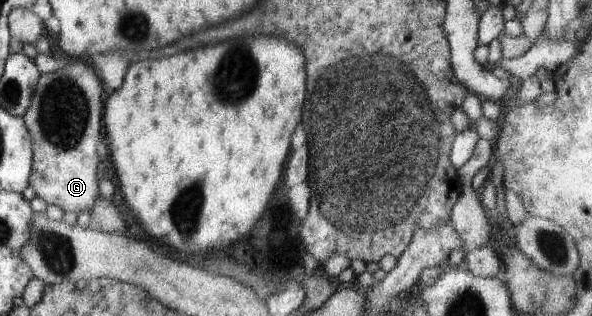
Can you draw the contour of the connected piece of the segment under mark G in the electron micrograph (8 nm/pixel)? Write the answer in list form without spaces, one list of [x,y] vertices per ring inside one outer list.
[[[74,59],[67,66],[39,78],[24,123],[29,131],[32,146],[33,168],[28,186],[47,204],[59,206],[63,212],[79,215],[91,212],[98,191],[97,147],[103,130],[103,88],[98,76]]]

